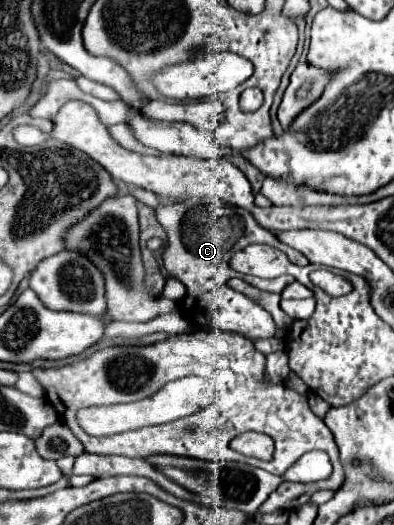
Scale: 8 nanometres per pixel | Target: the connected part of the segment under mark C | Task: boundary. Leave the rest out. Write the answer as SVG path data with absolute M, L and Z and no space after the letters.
M194 197L172 205L160 205L156 207L156 219L166 229L168 235L162 255L164 267L170 275L180 279L188 289L186 297L182 299L182 307L186 311L196 307L206 309L218 329L234 331L248 339L274 337L276 323L272 315L264 311L258 303L248 299L246 295L228 287L228 279L242 275L230 267L230 259L236 251L248 247L250 243L266 243L270 247L288 251L288 257L300 265L306 265L306 257L300 251L294 251L292 247L280 243L276 235L260 227L256 219L250 215L250 211L242 207L226 205L212 197Z

